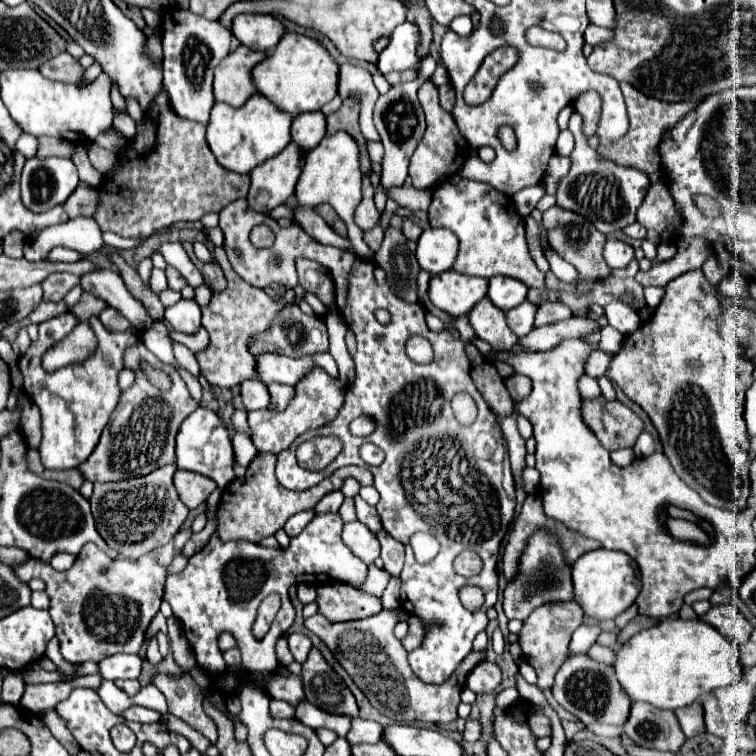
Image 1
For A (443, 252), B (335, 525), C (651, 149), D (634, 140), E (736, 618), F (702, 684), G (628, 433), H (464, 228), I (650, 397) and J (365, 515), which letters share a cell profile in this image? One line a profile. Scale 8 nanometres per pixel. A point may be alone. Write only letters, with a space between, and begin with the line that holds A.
A
B
C D
E
F
G
H
I
J

